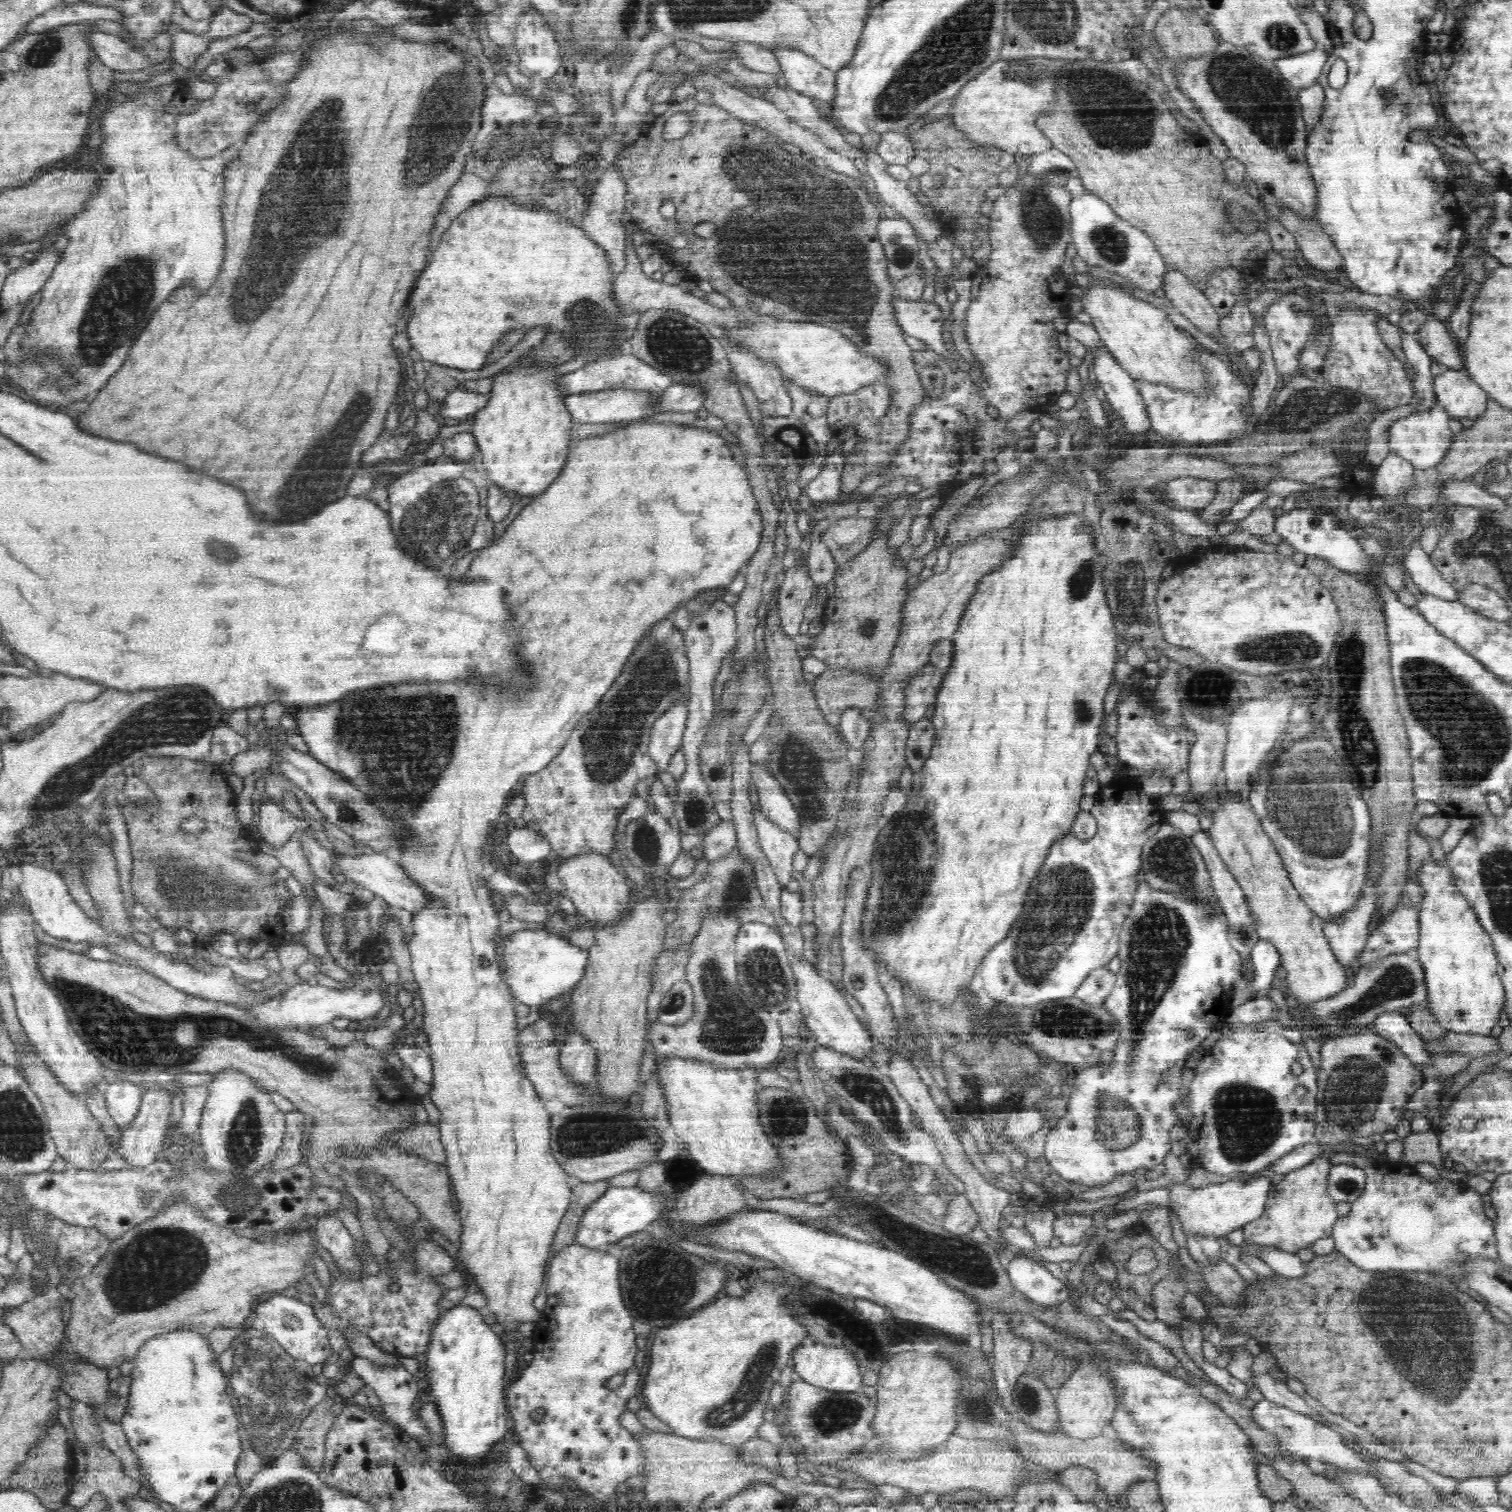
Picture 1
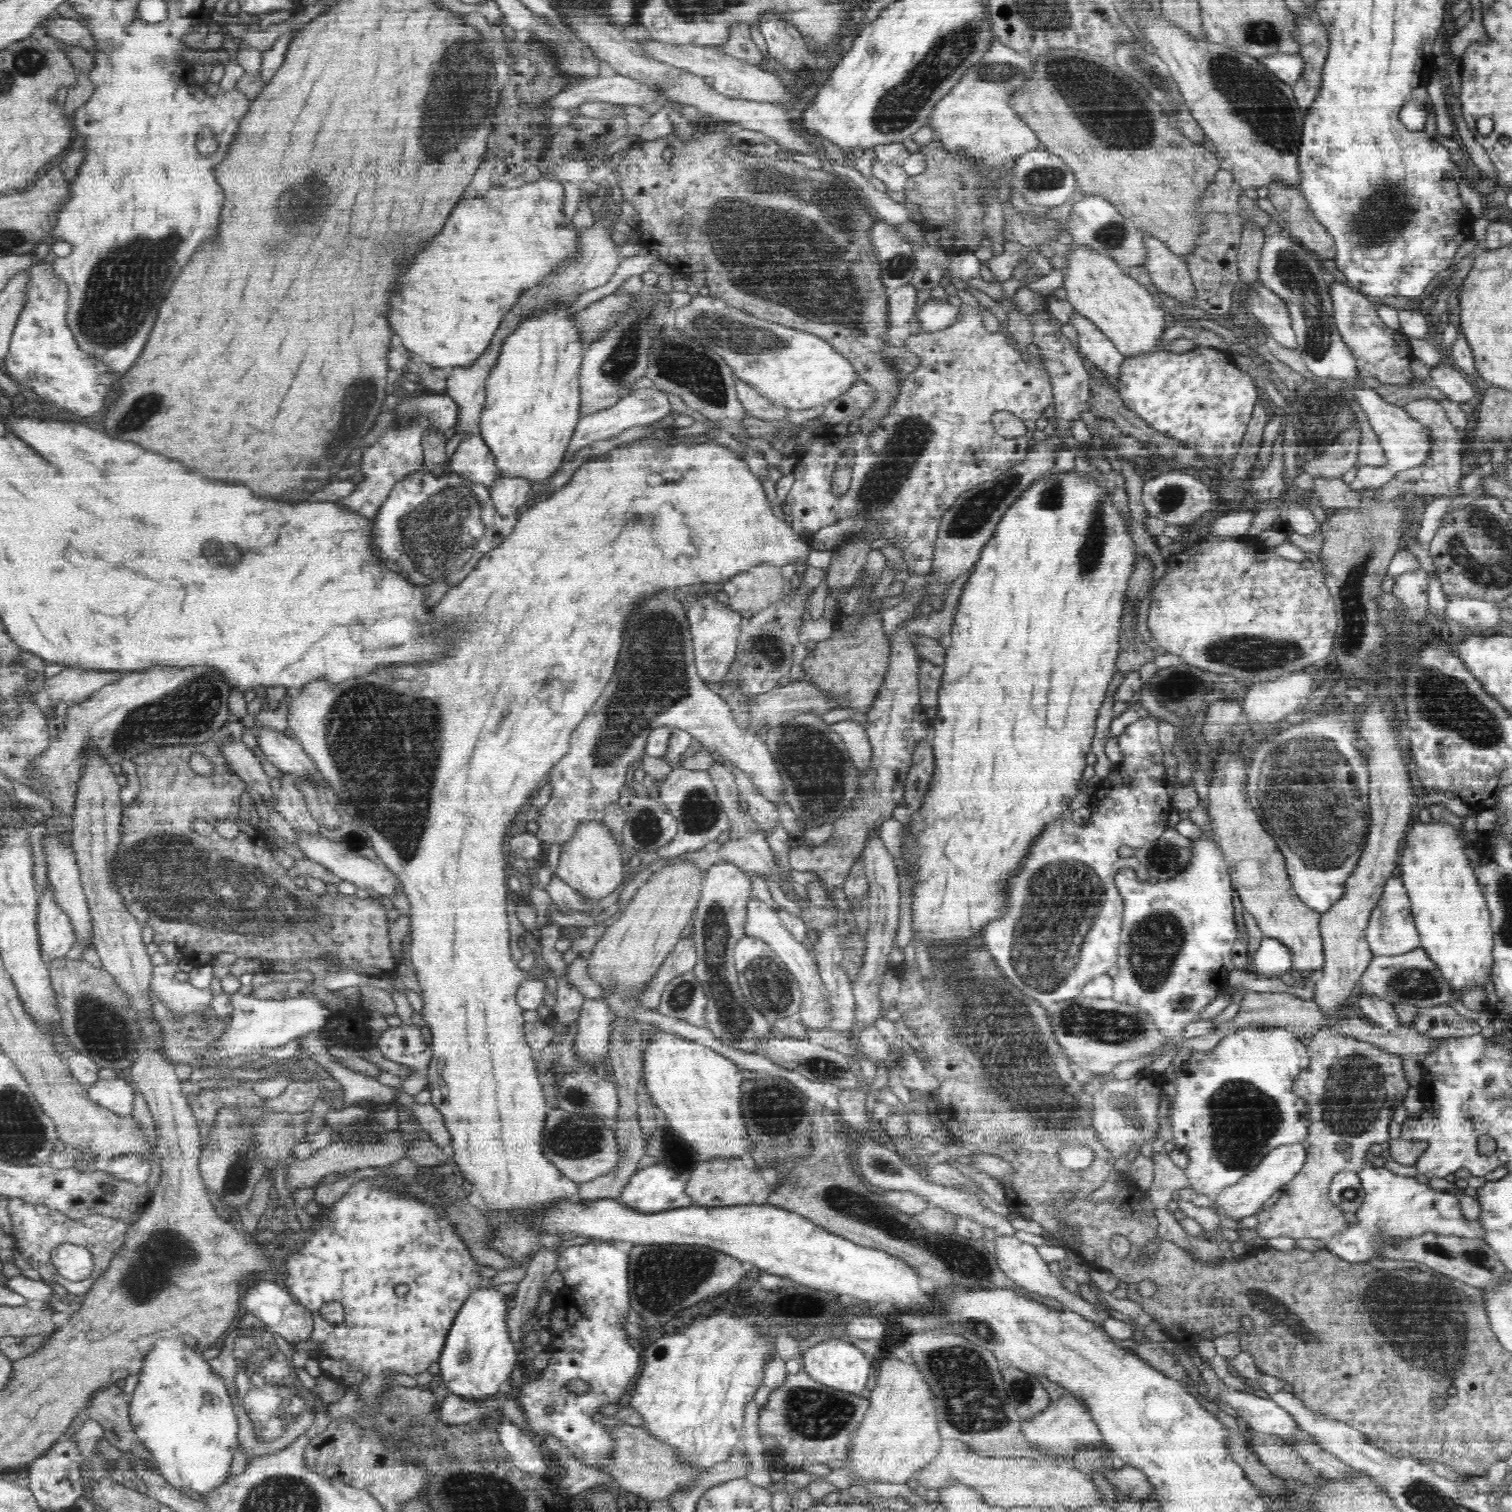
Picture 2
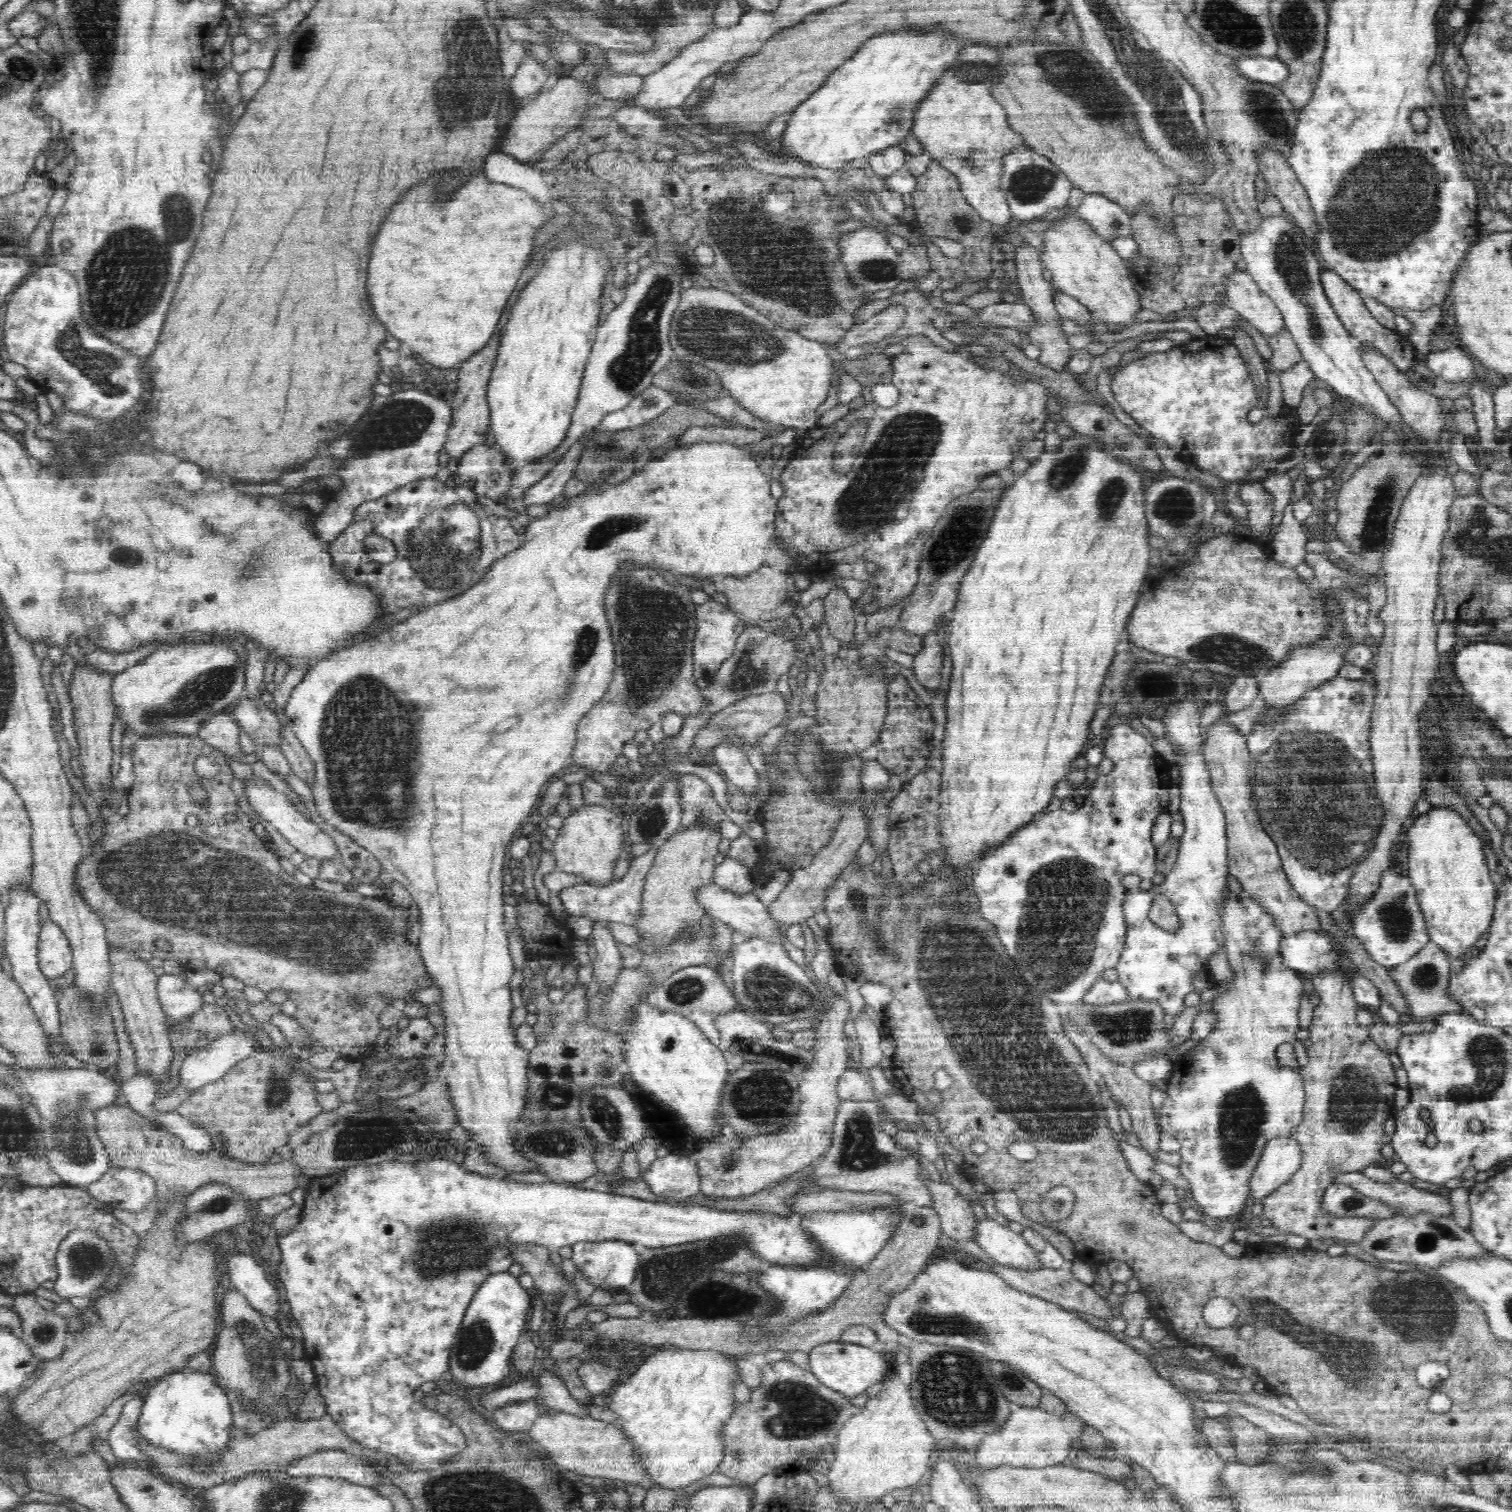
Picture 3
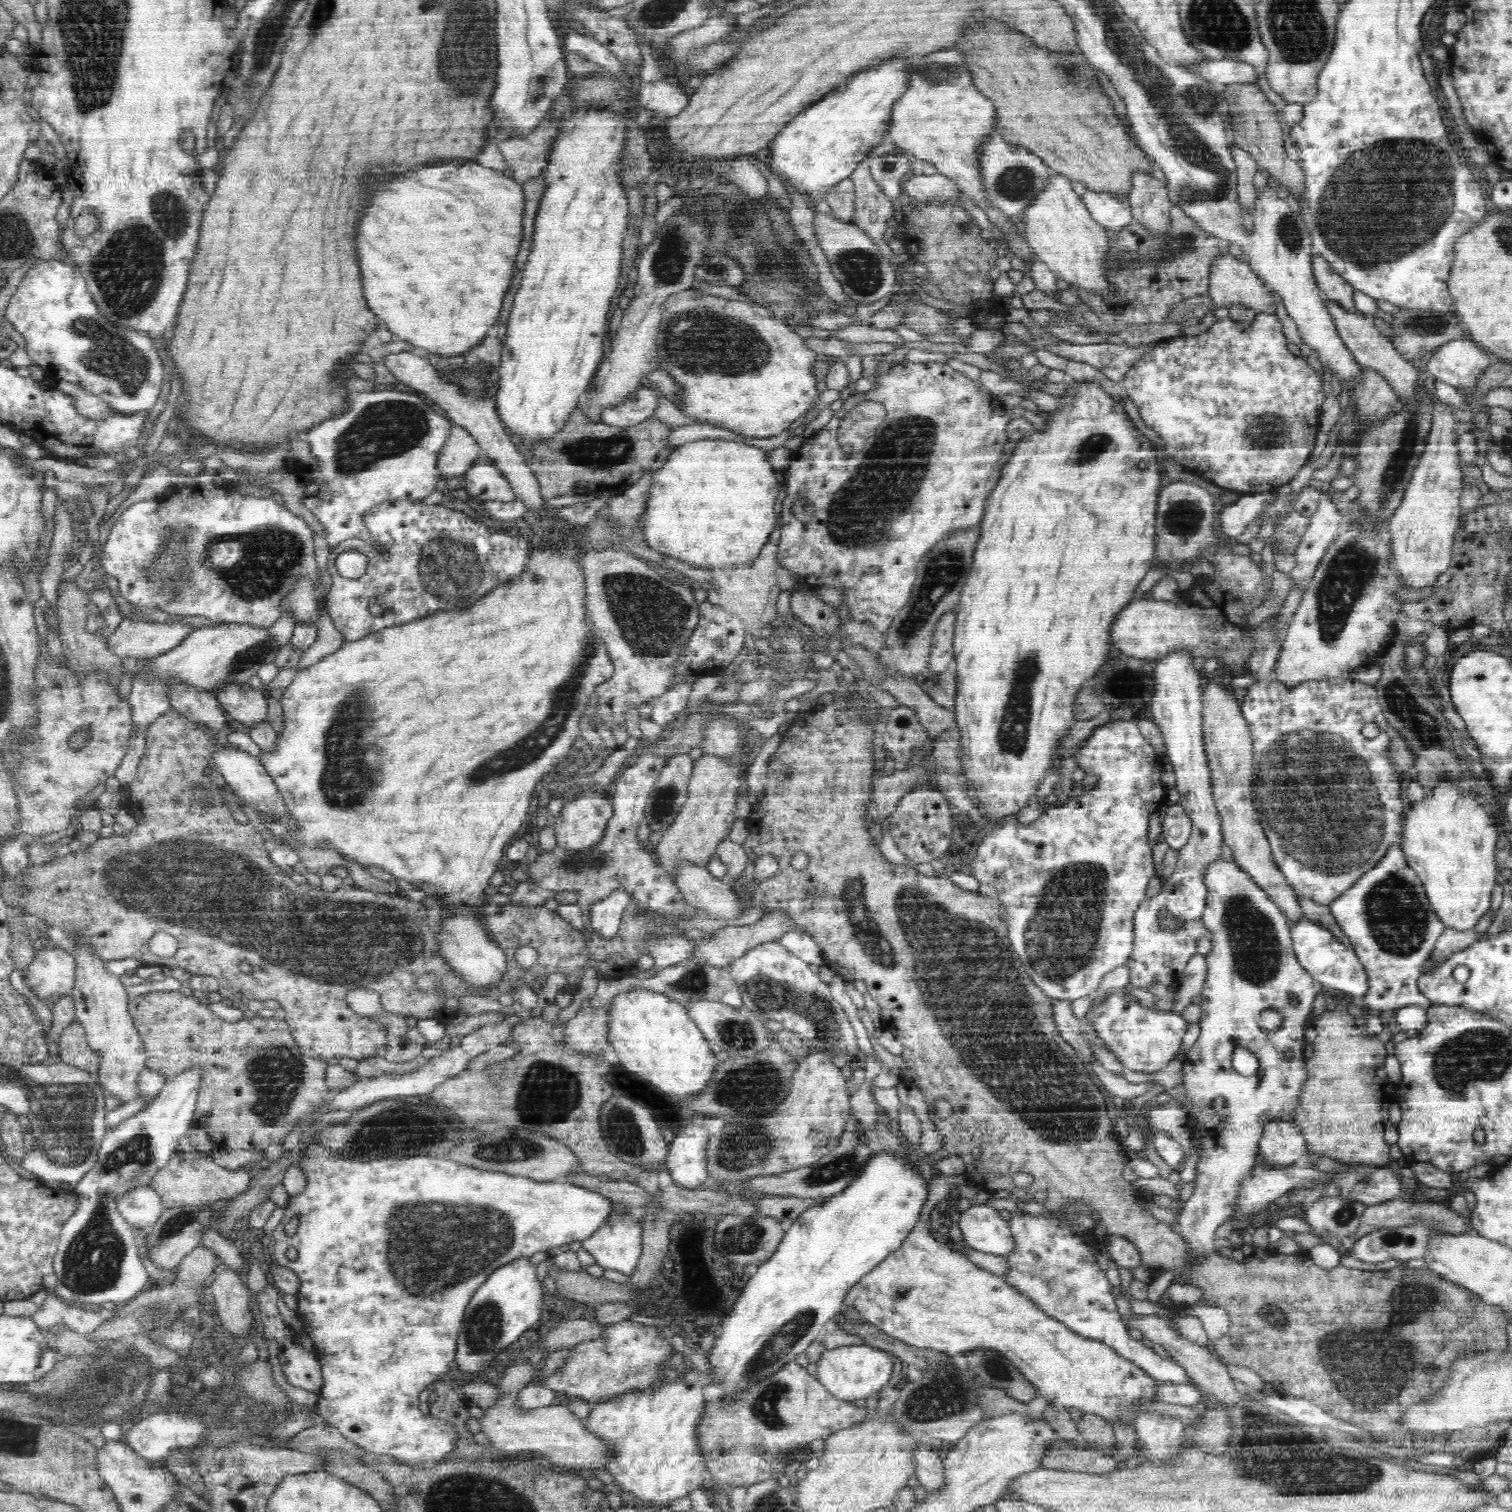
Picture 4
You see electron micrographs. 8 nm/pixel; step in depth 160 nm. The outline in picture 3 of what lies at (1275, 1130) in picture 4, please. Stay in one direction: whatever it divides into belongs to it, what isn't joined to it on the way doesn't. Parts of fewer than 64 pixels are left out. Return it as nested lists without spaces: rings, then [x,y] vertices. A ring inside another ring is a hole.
[[[1274,1138],[1263,1148],[1248,1182],[1252,1198],[1264,1198],[1280,1188],[1302,1164],[1300,1144],[1292,1138]]]

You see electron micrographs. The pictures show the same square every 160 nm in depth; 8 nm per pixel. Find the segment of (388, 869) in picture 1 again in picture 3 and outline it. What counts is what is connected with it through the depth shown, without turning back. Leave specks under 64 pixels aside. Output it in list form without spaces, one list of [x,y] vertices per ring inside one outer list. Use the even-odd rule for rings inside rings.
[[[259,777],[250,778],[250,780],[248,778],[242,779],[242,782],[246,784],[244,795],[246,795],[250,807],[259,815],[261,820],[274,826],[298,852],[322,861],[340,858],[335,839],[322,831],[312,820],[307,819],[303,813],[296,810],[284,793],[276,792],[268,782]]]

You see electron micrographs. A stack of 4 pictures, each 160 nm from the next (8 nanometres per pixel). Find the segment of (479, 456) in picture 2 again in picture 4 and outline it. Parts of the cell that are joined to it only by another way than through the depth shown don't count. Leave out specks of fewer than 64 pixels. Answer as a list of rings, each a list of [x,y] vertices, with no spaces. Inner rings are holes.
[[[484,456],[466,470],[461,480],[467,494],[475,500],[514,502],[517,498],[505,476]]]

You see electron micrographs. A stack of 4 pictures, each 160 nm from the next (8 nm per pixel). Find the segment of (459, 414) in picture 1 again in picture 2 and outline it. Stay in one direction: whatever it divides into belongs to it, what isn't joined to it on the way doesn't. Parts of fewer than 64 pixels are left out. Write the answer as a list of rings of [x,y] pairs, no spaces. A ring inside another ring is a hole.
[[[436,393],[398,402],[397,409],[393,412],[393,415],[384,412],[376,422],[376,428],[372,430],[378,439],[362,456],[363,465],[361,471],[365,475],[364,480],[359,482],[354,494],[340,499],[339,502],[362,515],[378,516],[394,485],[400,482],[407,474],[421,470],[424,467],[423,448],[420,444],[422,428],[429,421],[437,425],[439,430],[443,432],[456,426],[459,412],[459,404],[454,398],[450,398],[447,394],[438,395]]]

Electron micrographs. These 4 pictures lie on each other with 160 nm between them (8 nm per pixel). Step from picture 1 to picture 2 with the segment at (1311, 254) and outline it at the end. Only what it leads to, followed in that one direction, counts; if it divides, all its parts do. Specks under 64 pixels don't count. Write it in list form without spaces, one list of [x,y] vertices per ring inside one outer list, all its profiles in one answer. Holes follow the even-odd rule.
[[[1278,186],[1269,188],[1268,198],[1277,213],[1284,219],[1287,234],[1301,244],[1318,261],[1335,260],[1335,238],[1313,215],[1299,187]]]

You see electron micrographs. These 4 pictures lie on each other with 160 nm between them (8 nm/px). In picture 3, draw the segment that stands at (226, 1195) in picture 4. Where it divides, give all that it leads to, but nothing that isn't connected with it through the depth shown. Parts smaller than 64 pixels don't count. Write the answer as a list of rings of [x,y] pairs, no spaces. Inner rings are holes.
[[[110,1105],[94,1110],[93,1122],[97,1126],[97,1134],[108,1153],[110,1166],[116,1168],[137,1168],[149,1174],[156,1185],[159,1197],[158,1210],[164,1210],[168,1206],[168,1200],[183,1190],[190,1196],[200,1186],[206,1186],[208,1182],[216,1182],[231,1186],[232,1190],[238,1190],[248,1201],[256,1202],[263,1198],[270,1198],[278,1194],[290,1194],[296,1190],[297,1176],[304,1175],[294,1162],[288,1160],[280,1163],[243,1163],[228,1158],[217,1152],[214,1148],[206,1152],[194,1152],[184,1147],[183,1141],[174,1136],[174,1131],[158,1128],[150,1125],[148,1119],[144,1119],[132,1107],[128,1105]]]

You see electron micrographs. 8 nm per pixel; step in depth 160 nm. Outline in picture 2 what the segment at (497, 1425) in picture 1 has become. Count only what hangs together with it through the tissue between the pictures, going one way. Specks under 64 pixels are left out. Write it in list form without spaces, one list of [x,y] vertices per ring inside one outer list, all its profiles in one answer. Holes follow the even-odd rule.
[[[494,1287],[477,1289],[469,1293],[466,1300],[462,1302],[462,1306],[458,1308],[458,1312],[452,1320],[452,1326],[448,1328],[446,1340],[444,1340],[440,1356],[438,1356],[439,1375],[444,1386],[448,1388],[449,1394],[464,1399],[468,1403],[482,1404],[496,1398],[502,1392],[504,1384],[514,1369],[516,1352],[514,1344],[508,1336],[508,1329],[506,1329],[506,1315],[510,1305],[505,1303],[503,1296]]]

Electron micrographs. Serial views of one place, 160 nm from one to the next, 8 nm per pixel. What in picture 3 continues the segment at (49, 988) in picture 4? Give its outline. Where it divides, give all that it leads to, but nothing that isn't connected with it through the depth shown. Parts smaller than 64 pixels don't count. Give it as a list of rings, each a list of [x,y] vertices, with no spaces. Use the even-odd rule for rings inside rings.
[[[48,917],[38,936],[39,969],[42,974],[52,980],[62,977],[73,967],[72,949],[69,940]]]

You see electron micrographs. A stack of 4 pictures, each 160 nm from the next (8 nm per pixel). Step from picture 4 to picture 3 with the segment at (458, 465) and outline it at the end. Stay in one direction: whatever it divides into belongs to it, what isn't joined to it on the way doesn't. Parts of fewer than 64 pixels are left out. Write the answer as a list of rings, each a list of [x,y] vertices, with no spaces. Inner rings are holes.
[[[495,332],[494,338],[484,346],[484,350],[478,350],[474,356],[471,355],[458,366],[458,374],[452,380],[453,395],[449,402],[451,403],[453,417],[447,430],[447,441],[443,444],[444,450],[448,456],[459,461],[464,453],[468,452],[472,446],[485,443],[485,436],[490,426],[490,409],[486,400],[486,390],[488,388],[489,378],[497,358],[499,347],[499,338],[501,332]]]

